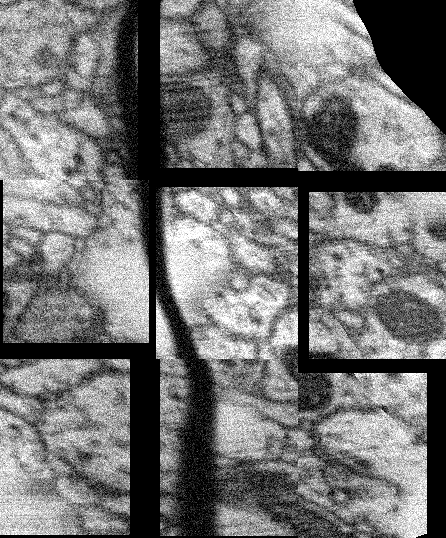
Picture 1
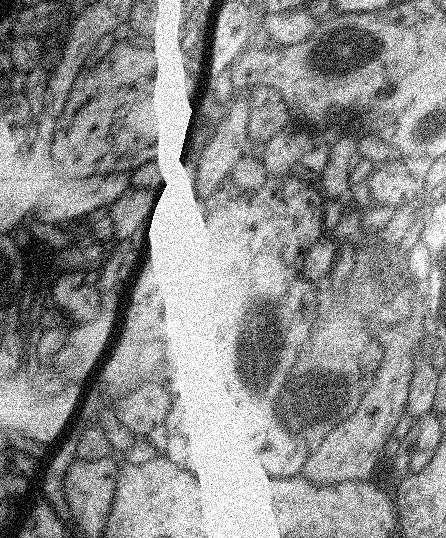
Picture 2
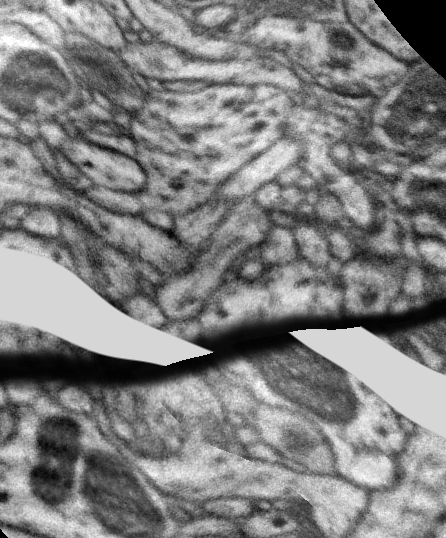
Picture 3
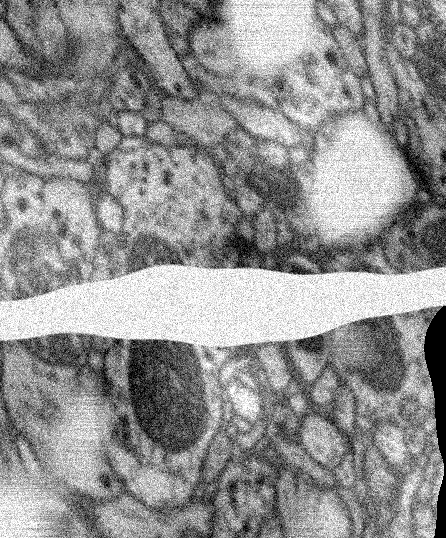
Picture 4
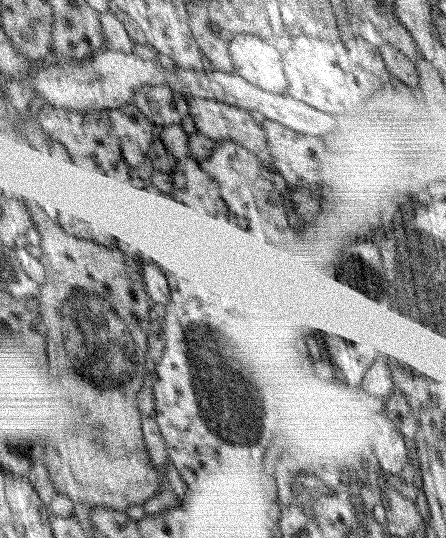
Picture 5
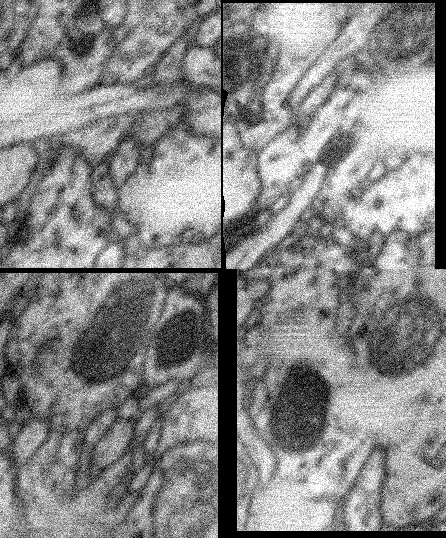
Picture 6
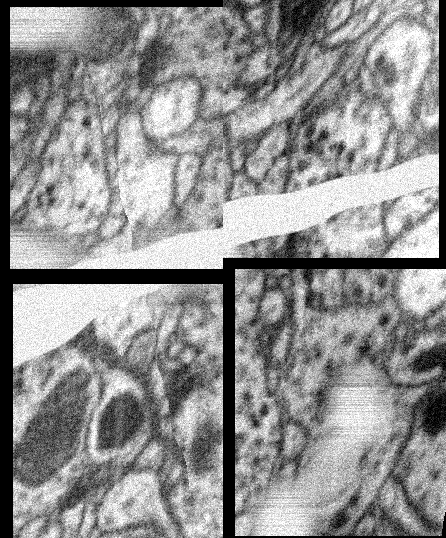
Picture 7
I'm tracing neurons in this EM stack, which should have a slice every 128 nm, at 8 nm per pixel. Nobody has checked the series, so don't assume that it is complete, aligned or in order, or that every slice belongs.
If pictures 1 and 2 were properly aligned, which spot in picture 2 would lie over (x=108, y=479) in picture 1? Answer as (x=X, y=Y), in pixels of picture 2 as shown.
(x=55, y=91)

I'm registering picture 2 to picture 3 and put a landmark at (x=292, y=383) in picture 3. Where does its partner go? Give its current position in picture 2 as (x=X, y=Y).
(x=279, y=354)

